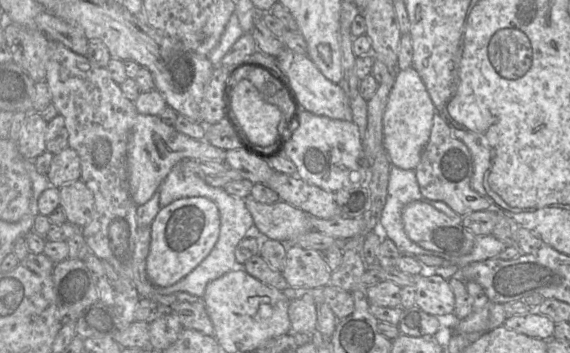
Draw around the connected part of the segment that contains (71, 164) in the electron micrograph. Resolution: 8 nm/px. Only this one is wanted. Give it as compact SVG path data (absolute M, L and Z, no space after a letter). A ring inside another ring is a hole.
M67 146L54 154L46 174L49 185L60 188L81 178L81 162L78 153Z

